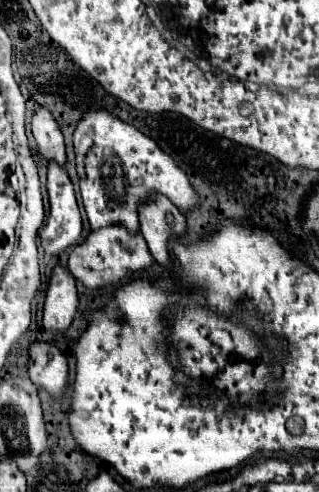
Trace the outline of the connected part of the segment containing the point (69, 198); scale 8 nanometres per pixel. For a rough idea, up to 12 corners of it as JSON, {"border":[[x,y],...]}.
{"border":[[48,164],[50,214],[40,230],[46,254],[60,256],[82,234],[64,168]]}

